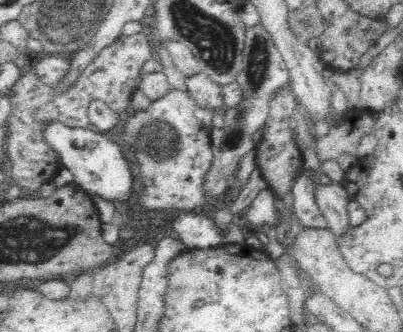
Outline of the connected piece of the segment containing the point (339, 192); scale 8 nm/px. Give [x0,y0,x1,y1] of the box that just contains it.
[316,181,353,237]

